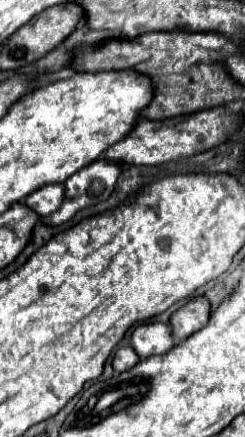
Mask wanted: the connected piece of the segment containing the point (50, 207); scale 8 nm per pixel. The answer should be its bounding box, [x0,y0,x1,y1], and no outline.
[25,183,65,217]

